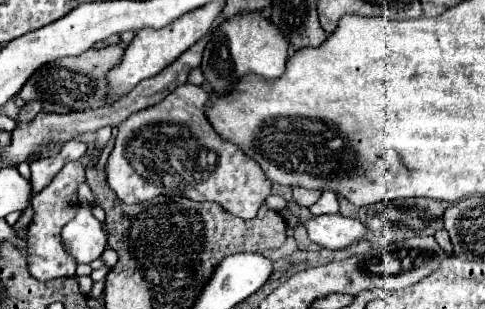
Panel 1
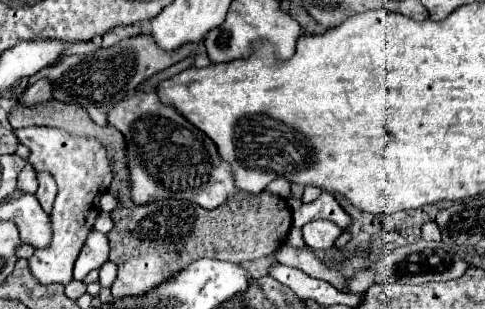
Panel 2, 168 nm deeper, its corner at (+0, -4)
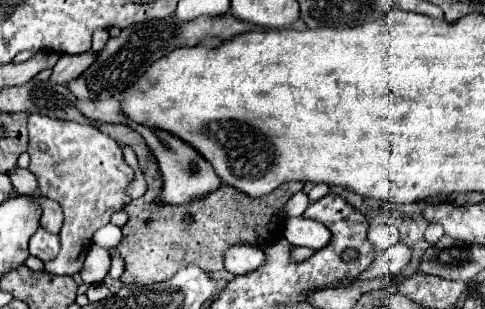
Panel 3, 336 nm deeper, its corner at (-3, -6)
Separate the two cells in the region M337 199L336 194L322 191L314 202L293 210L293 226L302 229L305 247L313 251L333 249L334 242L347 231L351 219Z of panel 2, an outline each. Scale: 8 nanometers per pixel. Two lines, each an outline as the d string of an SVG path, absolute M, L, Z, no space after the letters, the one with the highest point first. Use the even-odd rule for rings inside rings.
M322 191L319 198L314 202L303 203L292 212L293 226L302 227L311 220L330 220L337 226L347 231L351 224L351 219L346 211L338 204L338 196L328 191Z
M324 219L311 220L300 228L305 247L313 251L333 249L334 242L345 232L335 222Z

